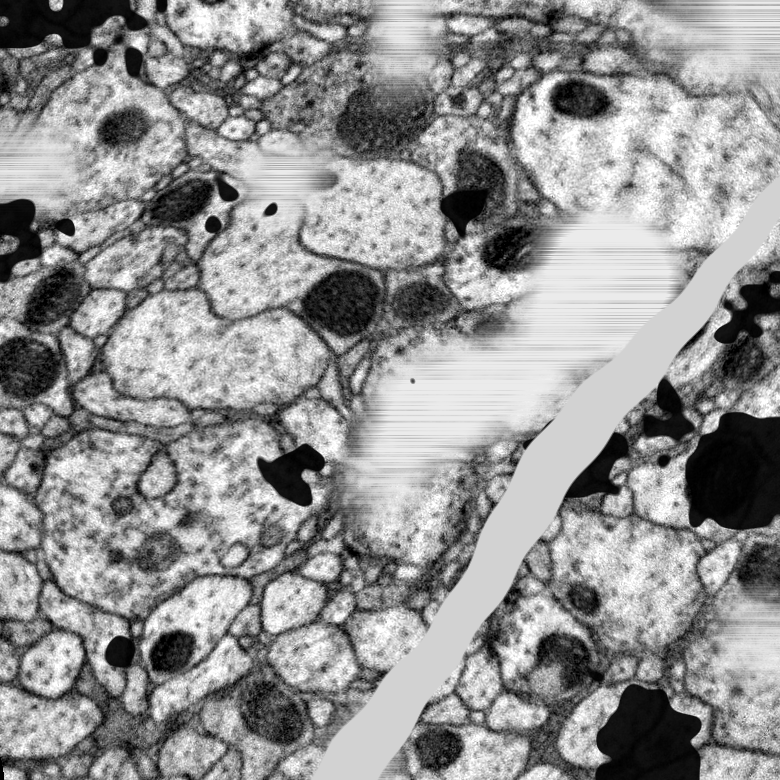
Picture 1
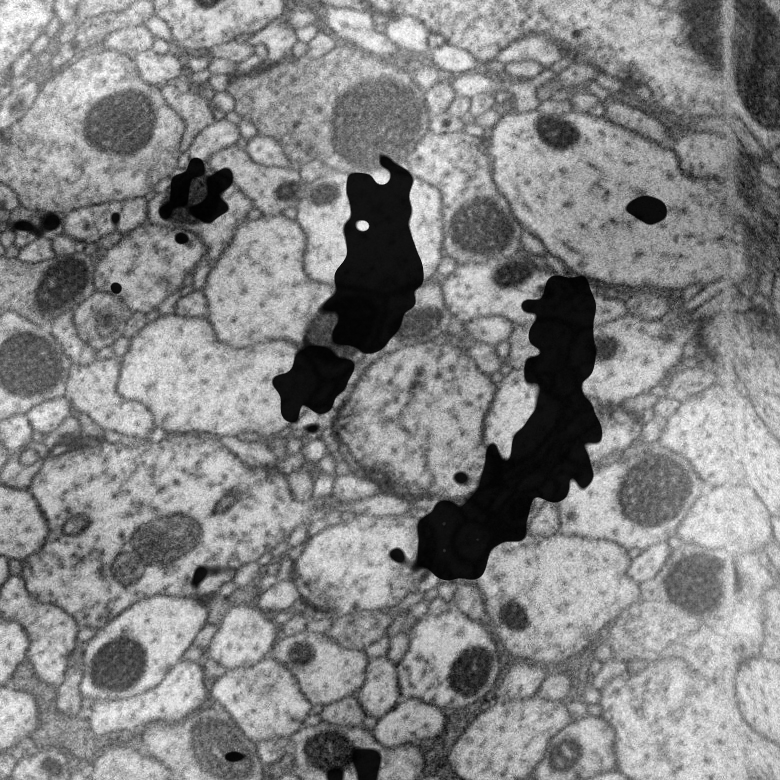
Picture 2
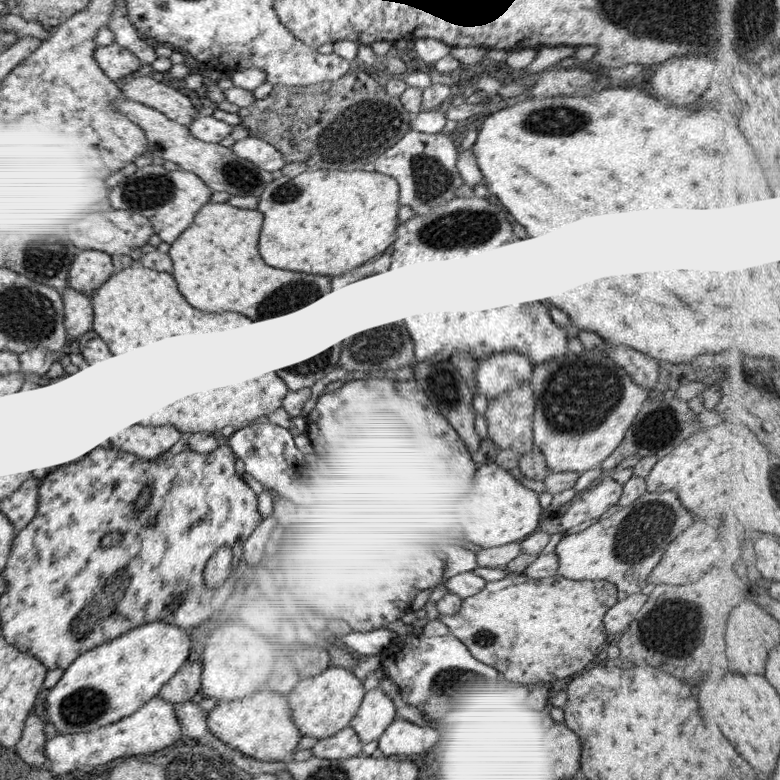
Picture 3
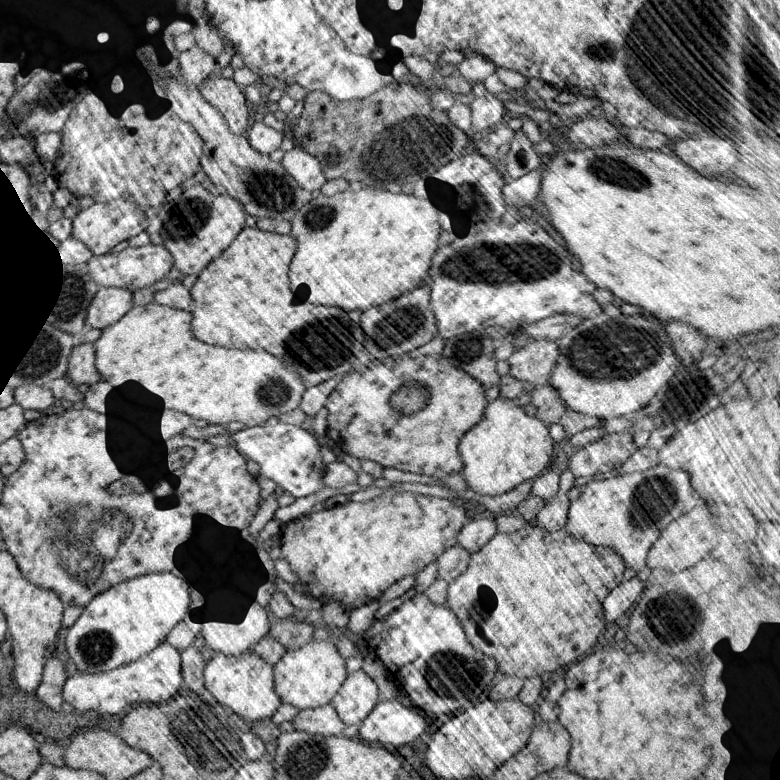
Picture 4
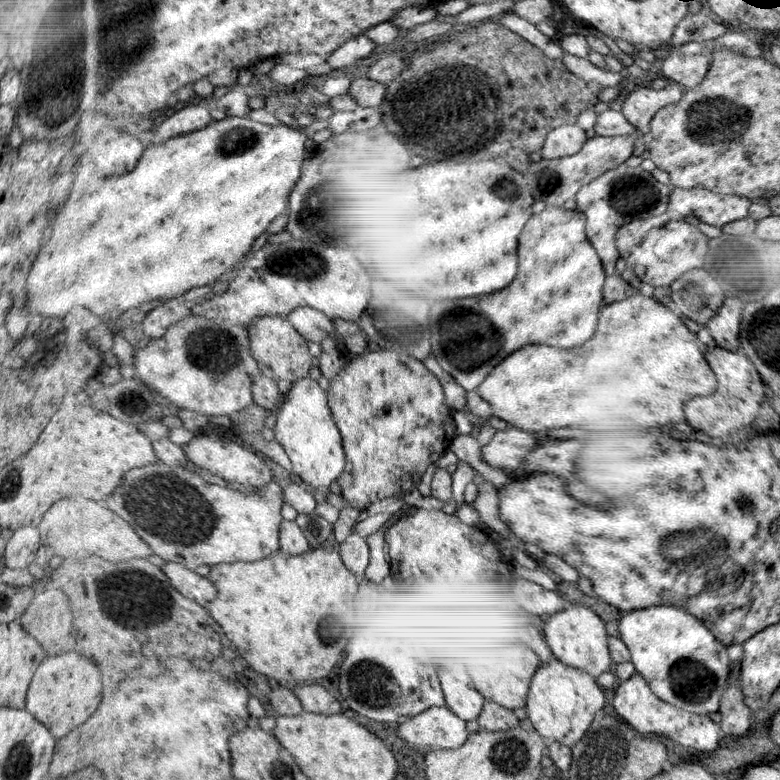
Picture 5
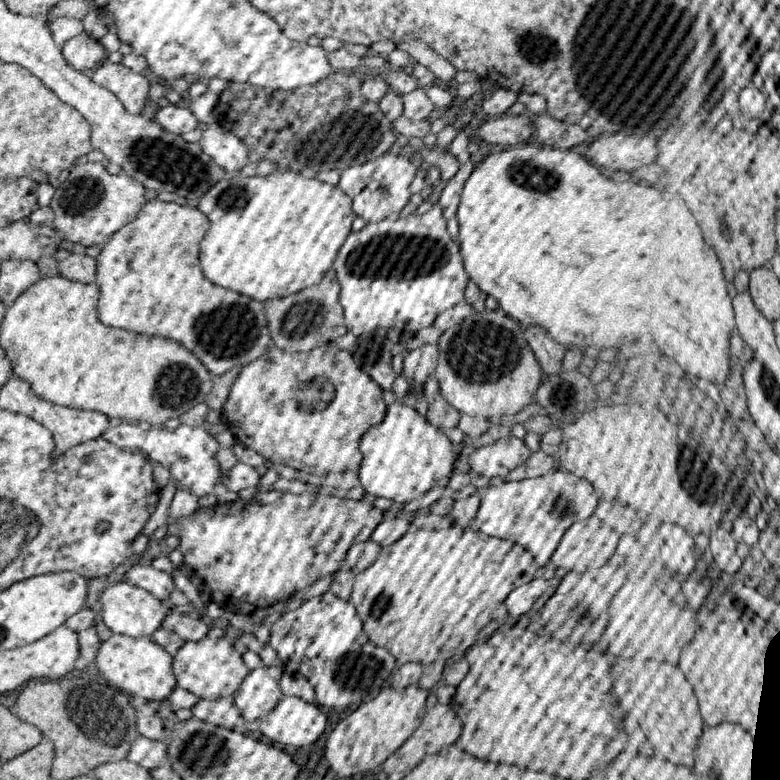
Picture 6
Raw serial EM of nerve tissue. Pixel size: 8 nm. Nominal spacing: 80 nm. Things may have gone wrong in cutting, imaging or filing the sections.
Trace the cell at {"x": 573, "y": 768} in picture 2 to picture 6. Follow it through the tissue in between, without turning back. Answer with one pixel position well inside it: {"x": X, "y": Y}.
{"x": 439, "y": 728}

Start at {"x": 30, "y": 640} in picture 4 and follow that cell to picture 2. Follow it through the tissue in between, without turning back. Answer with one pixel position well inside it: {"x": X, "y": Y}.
{"x": 51, "y": 633}

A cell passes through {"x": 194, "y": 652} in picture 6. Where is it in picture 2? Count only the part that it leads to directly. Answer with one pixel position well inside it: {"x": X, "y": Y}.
{"x": 325, "y": 672}

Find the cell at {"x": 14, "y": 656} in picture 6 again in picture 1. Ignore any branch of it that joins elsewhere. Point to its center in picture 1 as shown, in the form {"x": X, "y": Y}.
{"x": 226, "y": 665}

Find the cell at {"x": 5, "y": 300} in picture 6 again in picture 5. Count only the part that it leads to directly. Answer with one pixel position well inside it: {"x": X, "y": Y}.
{"x": 696, "y": 294}

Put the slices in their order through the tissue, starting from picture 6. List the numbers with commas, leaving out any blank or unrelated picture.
6, 4, 3, 1, 5, 2

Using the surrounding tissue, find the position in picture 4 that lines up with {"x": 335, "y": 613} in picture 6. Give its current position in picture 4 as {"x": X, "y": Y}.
{"x": 426, "y": 613}

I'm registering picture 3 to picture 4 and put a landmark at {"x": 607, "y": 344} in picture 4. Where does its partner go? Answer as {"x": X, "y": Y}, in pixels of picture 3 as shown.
{"x": 567, "y": 388}

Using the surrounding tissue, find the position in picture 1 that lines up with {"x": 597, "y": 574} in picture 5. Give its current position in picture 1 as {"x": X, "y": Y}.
{"x": 282, "y": 545}

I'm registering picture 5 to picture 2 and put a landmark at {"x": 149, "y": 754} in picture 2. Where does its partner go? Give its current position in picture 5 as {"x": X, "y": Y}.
{"x": 656, "y": 770}

